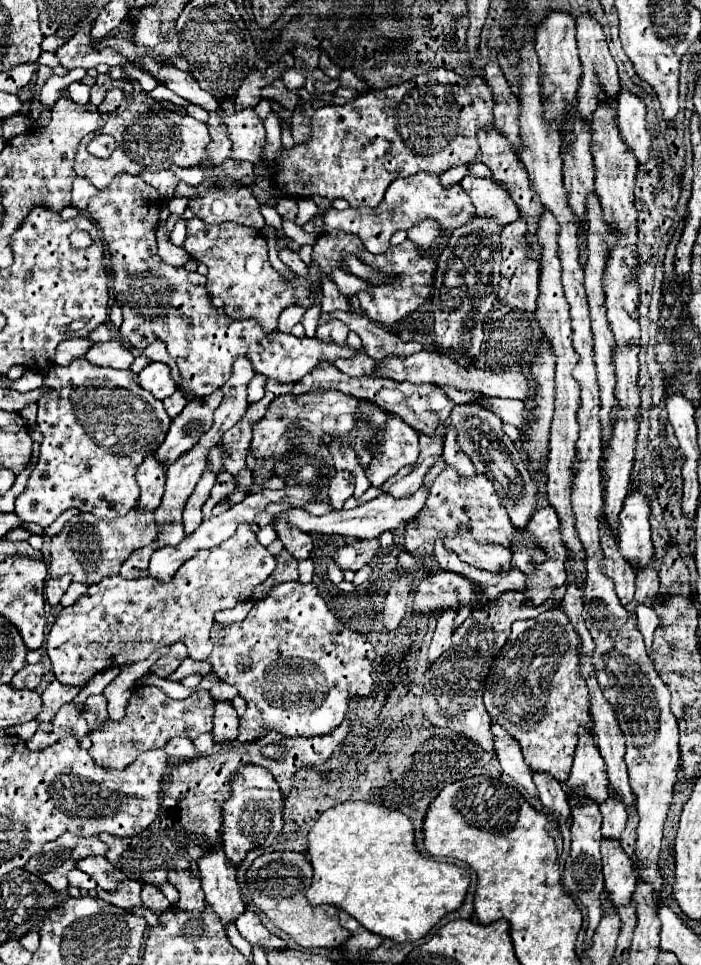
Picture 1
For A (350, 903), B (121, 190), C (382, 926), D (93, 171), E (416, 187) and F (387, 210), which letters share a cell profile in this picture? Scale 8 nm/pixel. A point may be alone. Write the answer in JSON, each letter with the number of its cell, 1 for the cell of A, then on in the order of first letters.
{"A":1,"B":2,"C":1,"D":3,"E":4,"F":4}

